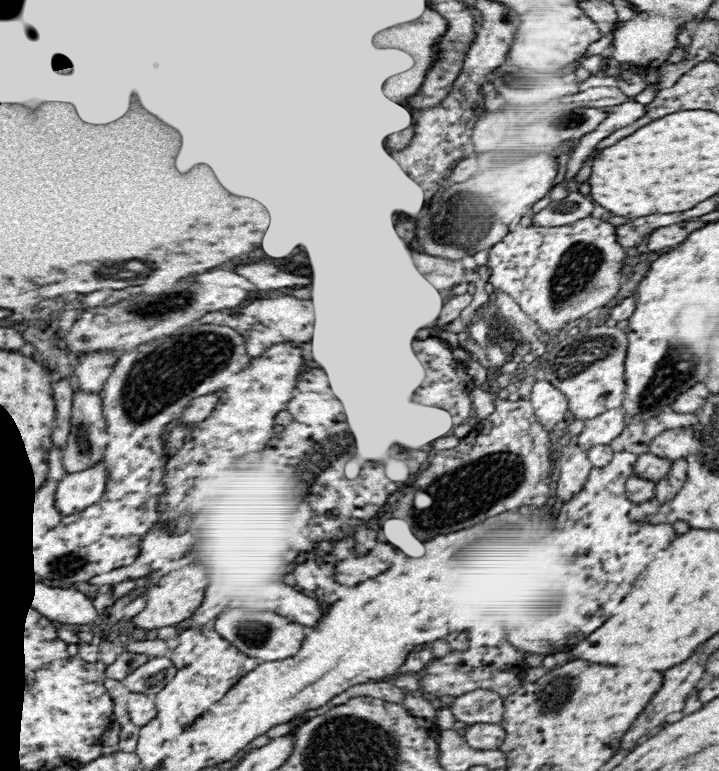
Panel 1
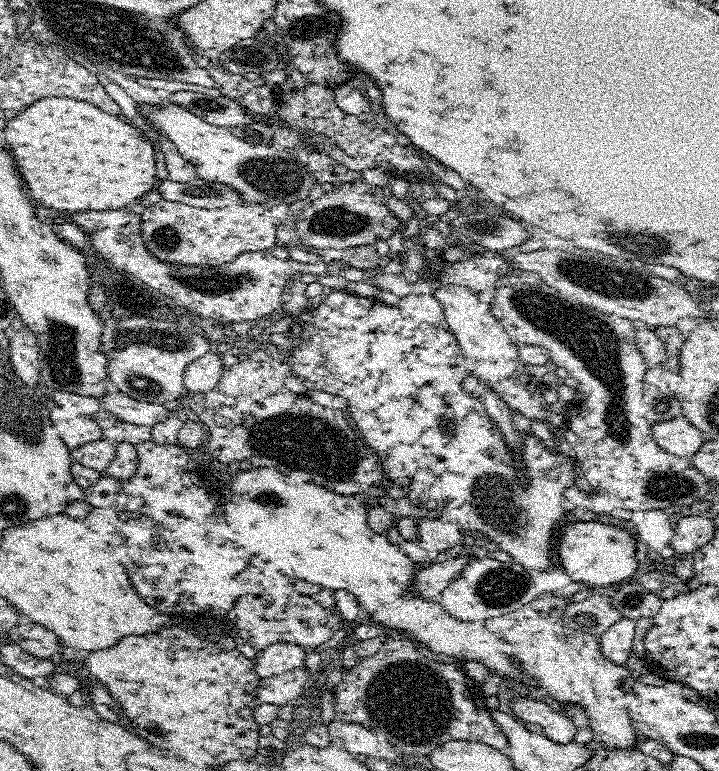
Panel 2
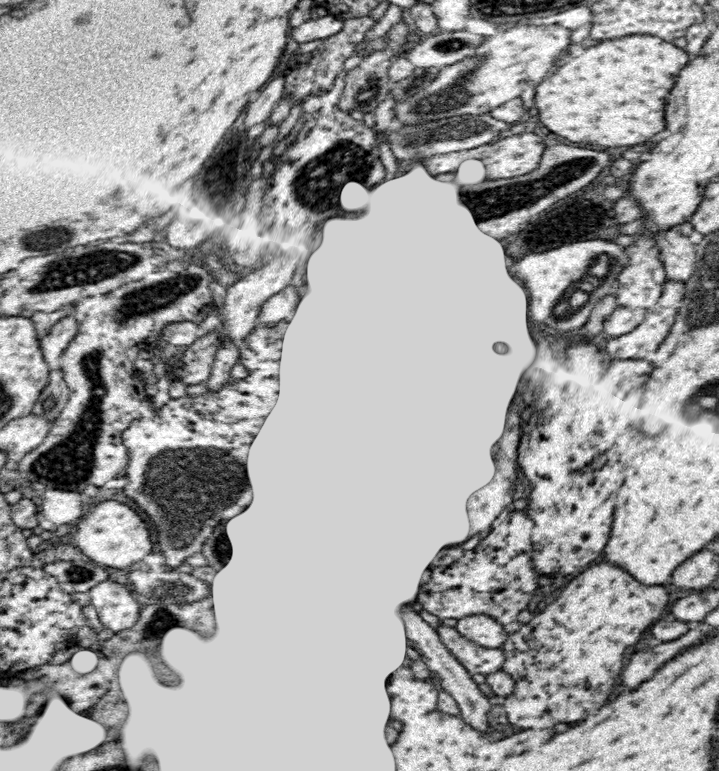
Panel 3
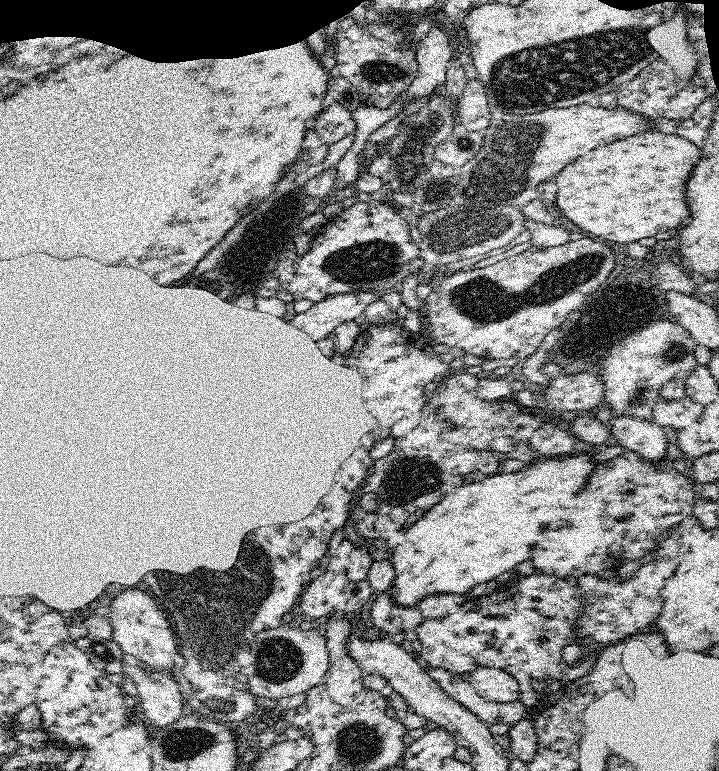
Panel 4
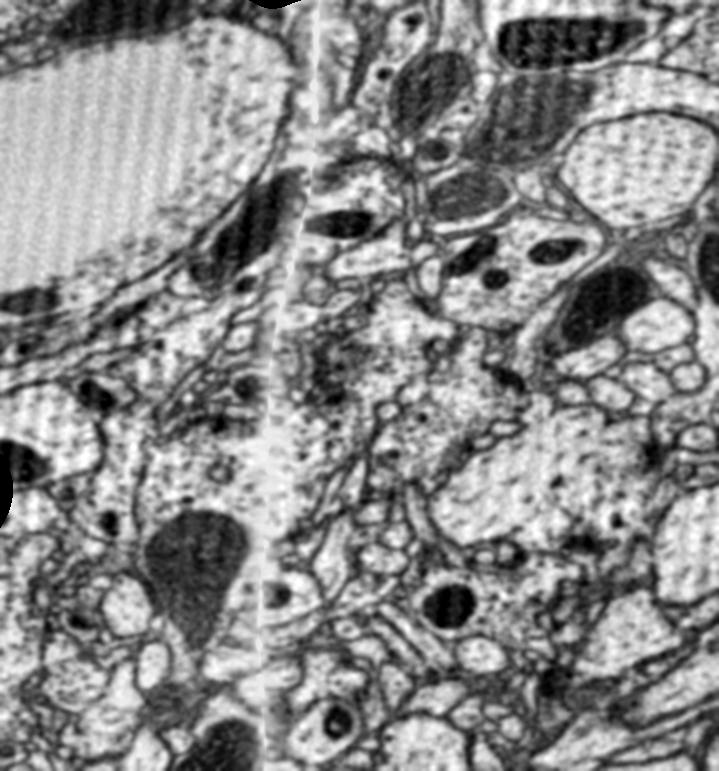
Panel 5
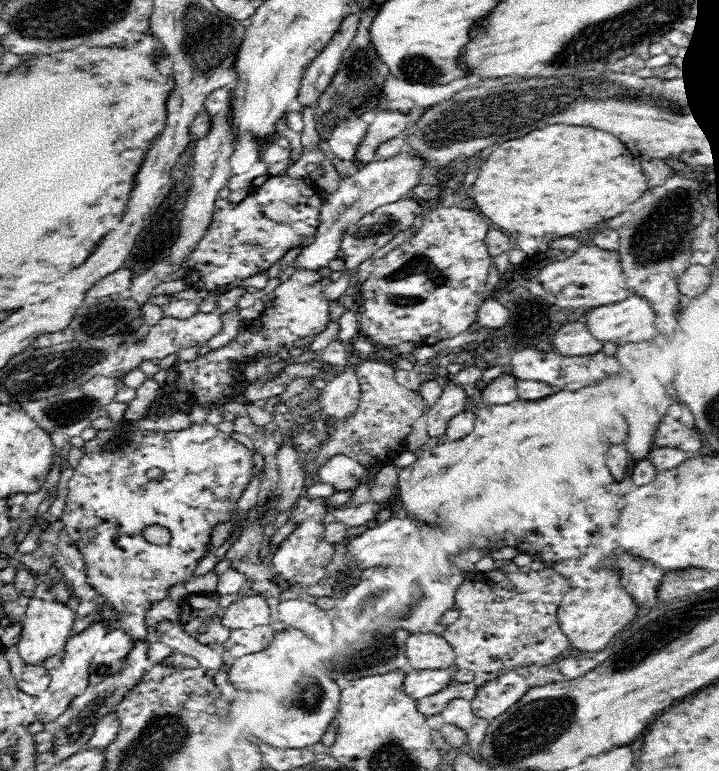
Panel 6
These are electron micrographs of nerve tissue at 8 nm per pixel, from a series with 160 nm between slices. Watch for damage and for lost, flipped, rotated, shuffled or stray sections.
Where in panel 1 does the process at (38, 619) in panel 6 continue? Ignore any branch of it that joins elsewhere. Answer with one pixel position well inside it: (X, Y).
(174, 599)

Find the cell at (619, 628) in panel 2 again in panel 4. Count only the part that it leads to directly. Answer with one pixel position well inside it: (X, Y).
(160, 697)

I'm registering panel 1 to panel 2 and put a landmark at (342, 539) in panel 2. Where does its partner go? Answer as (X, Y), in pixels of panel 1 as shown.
(423, 584)

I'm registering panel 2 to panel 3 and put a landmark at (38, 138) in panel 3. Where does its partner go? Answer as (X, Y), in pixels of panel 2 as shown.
(659, 135)

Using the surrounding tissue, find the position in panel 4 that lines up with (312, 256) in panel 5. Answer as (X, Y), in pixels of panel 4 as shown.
(303, 297)

